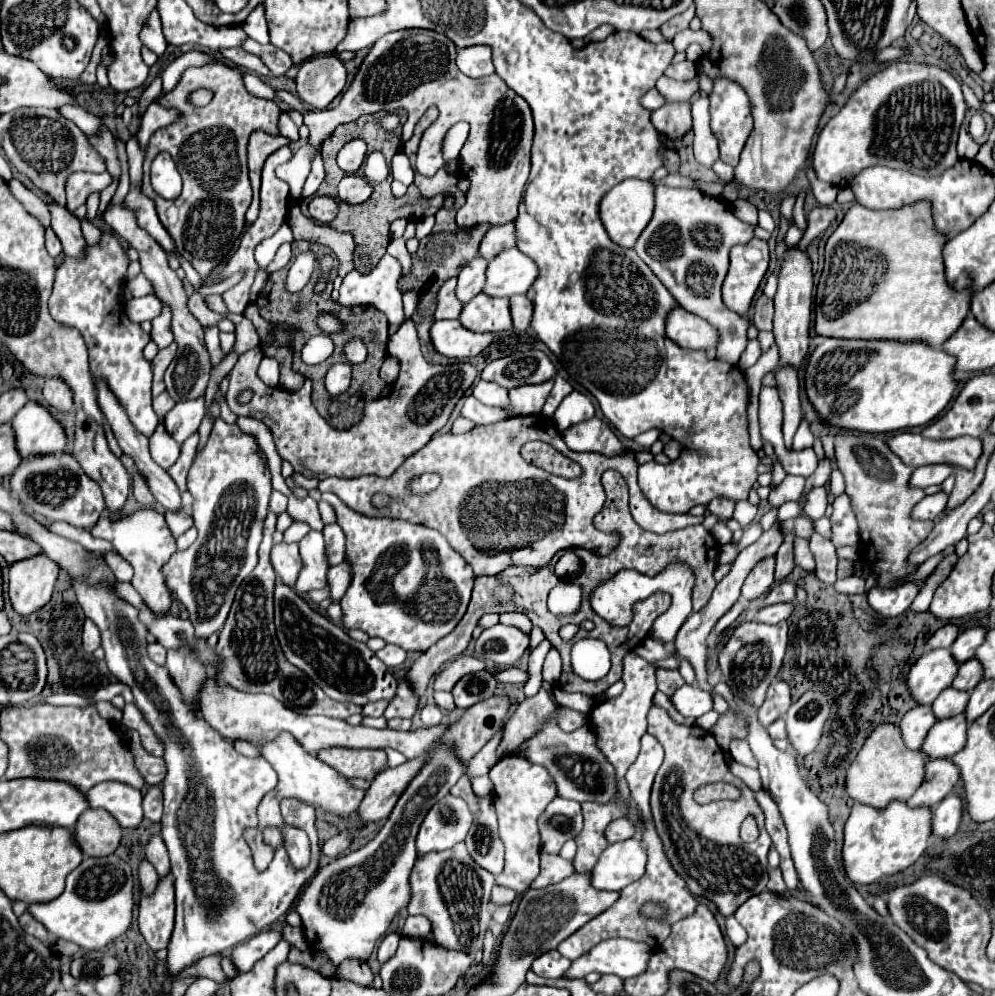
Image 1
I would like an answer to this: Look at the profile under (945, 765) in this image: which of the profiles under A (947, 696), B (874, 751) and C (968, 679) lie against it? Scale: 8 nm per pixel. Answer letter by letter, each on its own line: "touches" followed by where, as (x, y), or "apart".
A: apart
B: touches (922, 781)
C: apart

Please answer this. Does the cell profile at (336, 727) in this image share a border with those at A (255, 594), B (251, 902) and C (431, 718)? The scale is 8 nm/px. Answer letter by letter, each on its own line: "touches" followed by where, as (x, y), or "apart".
A: touches (278, 700)
B: touches (211, 726)
C: touches (432, 726)

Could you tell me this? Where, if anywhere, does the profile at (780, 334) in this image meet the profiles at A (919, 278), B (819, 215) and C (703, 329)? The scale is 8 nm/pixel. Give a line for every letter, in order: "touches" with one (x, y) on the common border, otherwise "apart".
A: touches (813, 299)
B: touches (800, 249)
C: apart

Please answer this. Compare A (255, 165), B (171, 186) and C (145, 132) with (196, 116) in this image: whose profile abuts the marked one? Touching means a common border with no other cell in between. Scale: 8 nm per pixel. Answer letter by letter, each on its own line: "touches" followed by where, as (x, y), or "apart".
A: touches (247, 150)
B: touches (176, 168)
C: touches (163, 126)

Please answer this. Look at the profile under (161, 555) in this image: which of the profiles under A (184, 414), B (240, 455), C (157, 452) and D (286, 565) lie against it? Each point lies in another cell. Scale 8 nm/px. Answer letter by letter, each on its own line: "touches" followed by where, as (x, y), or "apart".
A: apart
B: touches (164, 575)
C: apart
D: apart

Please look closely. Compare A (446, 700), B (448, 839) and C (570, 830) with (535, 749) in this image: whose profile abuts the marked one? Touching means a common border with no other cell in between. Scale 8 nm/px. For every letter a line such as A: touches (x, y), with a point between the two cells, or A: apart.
A: apart
B: apart
C: touches (569, 799)

